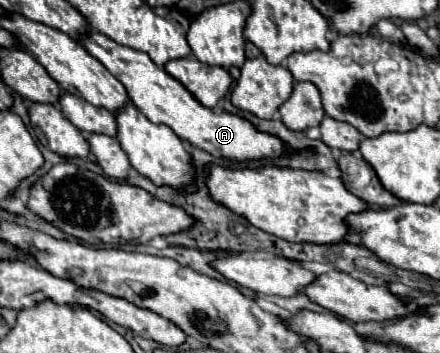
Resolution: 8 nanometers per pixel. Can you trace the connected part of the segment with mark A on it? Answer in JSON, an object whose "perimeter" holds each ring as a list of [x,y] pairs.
{"perimeter":[[[95,29],[81,35],[79,43],[85,47],[89,55],[99,59],[115,79],[123,83],[129,101],[135,107],[139,107],[145,113],[145,117],[149,117],[153,123],[163,123],[171,127],[177,133],[177,137],[189,141],[199,149],[205,149],[213,157],[245,161],[245,159],[261,159],[261,157],[279,157],[285,153],[281,139],[257,131],[249,121],[237,115],[213,113],[211,109],[197,103],[197,99],[177,79],[165,73],[163,67],[155,65],[147,53],[119,45]]]}

